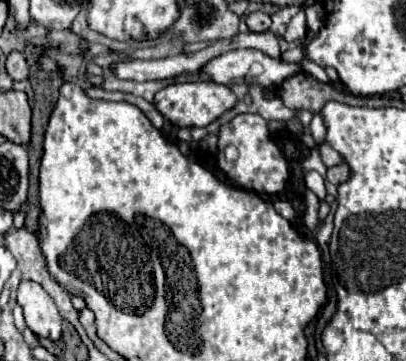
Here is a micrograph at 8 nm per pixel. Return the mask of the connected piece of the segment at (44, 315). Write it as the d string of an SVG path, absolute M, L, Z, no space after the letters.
M25 280L19 284L17 304L23 308L27 326L39 338L49 338L49 340L61 338L63 318L59 316L59 310L51 300L51 296L37 282Z

